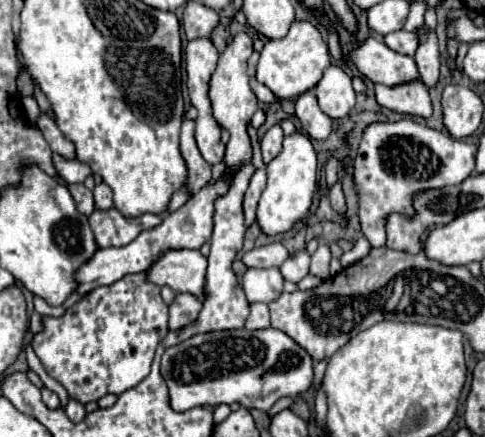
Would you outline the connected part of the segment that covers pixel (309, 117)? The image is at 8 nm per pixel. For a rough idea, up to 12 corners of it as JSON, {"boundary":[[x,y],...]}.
{"boundary":[[313,91],[295,101],[295,115],[311,139],[327,139],[331,117]]}

